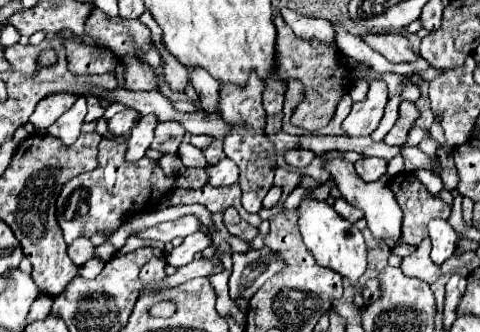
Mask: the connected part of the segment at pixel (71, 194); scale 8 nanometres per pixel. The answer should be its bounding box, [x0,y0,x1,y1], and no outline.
[56,139,176,245]

